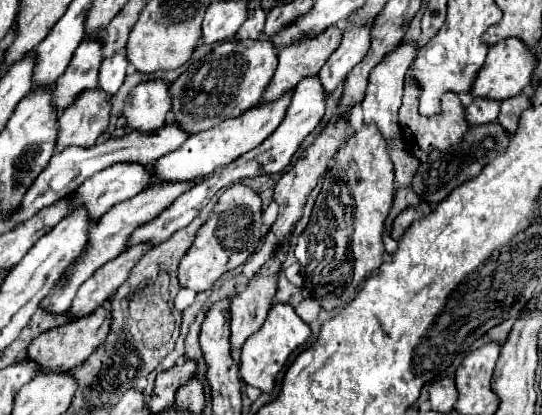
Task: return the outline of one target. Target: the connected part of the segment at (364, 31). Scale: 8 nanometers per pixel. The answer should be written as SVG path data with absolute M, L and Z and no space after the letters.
M374 20L360 26L346 26L342 44L334 50L318 74L326 92L334 92L334 88L350 74L350 68L360 64L362 56L366 56L366 48L370 46L370 24L374 24Z

